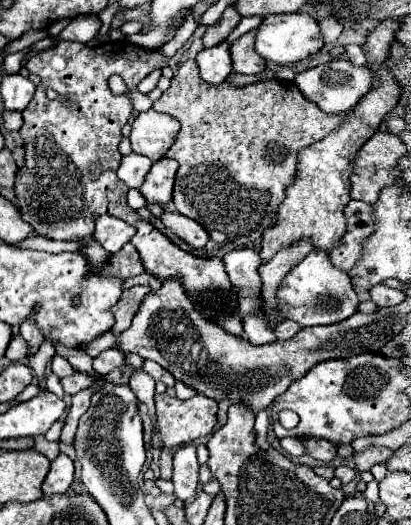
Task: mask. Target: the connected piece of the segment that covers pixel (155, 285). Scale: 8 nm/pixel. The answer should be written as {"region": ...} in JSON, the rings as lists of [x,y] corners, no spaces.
{"region":[[[144,271],[140,277],[133,277],[128,279],[128,286],[123,286],[123,288],[130,288],[134,285],[148,285],[152,291],[158,291],[162,283],[160,283],[160,281],[158,281],[154,275],[150,275],[150,273],[146,273],[146,271]]]}

